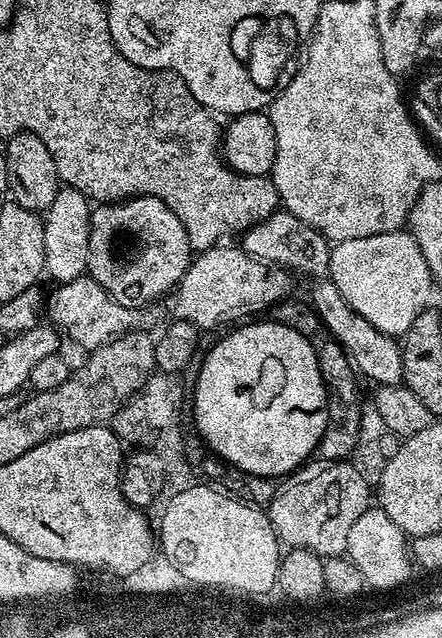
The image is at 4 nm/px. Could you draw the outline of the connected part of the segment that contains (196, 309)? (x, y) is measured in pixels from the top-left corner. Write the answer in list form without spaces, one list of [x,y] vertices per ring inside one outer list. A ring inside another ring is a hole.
[[[215,245],[197,252],[191,258],[186,276],[172,292],[175,320],[187,319],[199,329],[214,327],[241,311],[262,311],[281,303],[291,294],[291,272],[277,265],[271,266],[264,259],[249,255],[241,246]]]

